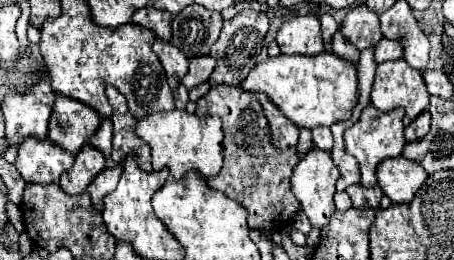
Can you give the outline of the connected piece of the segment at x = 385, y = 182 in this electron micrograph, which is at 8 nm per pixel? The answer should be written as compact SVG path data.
M395 157L385 159L377 167L377 179L379 187L393 203L411 203L415 193L425 183L427 173L421 169L421 165L405 157Z

